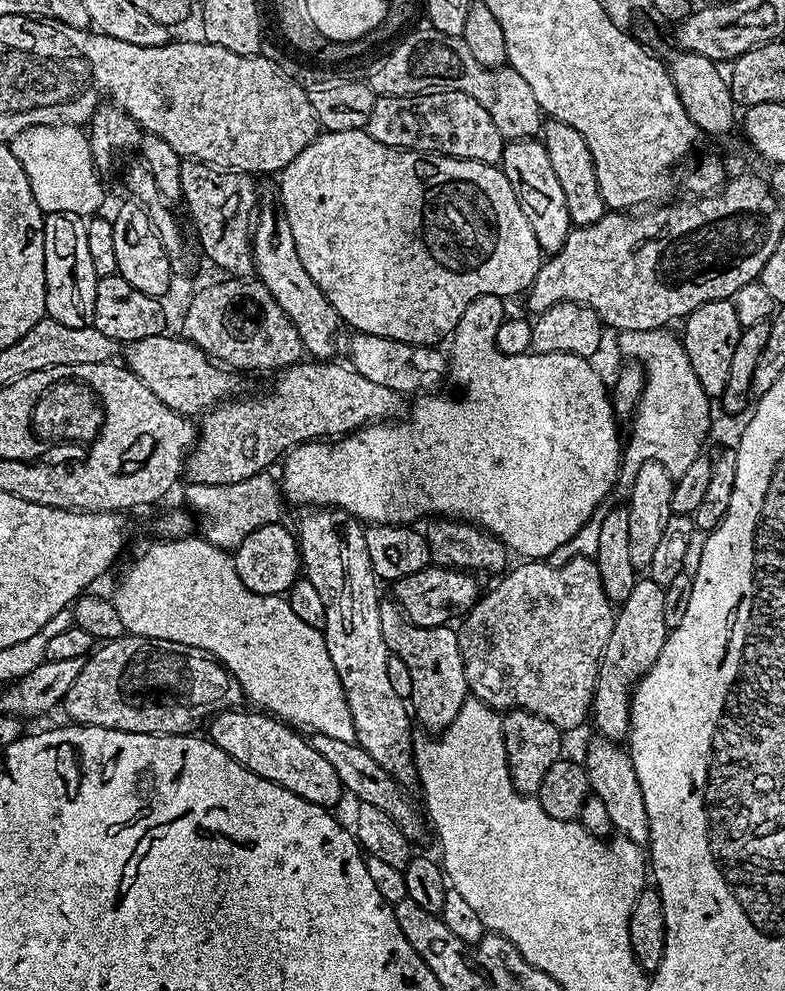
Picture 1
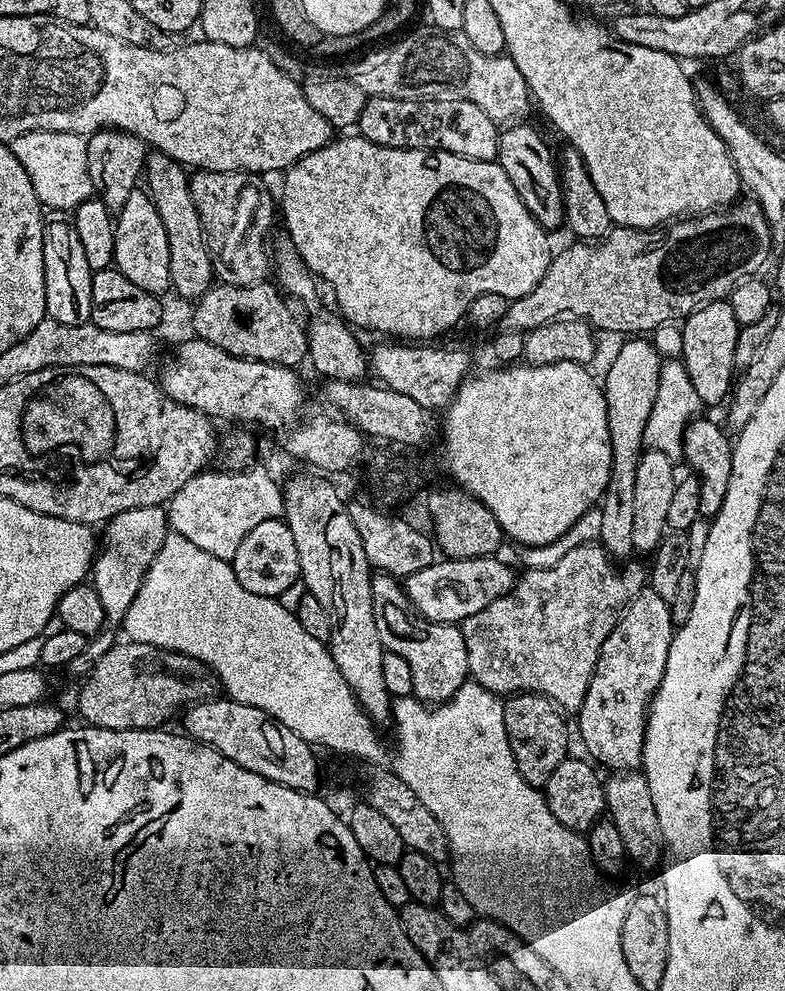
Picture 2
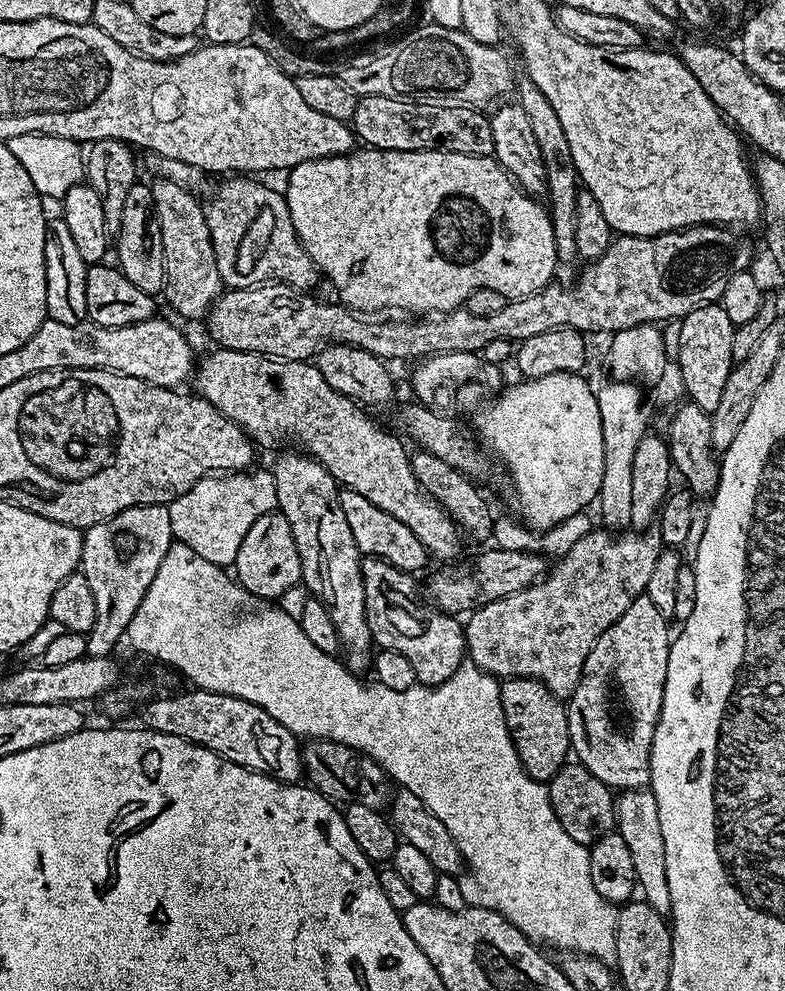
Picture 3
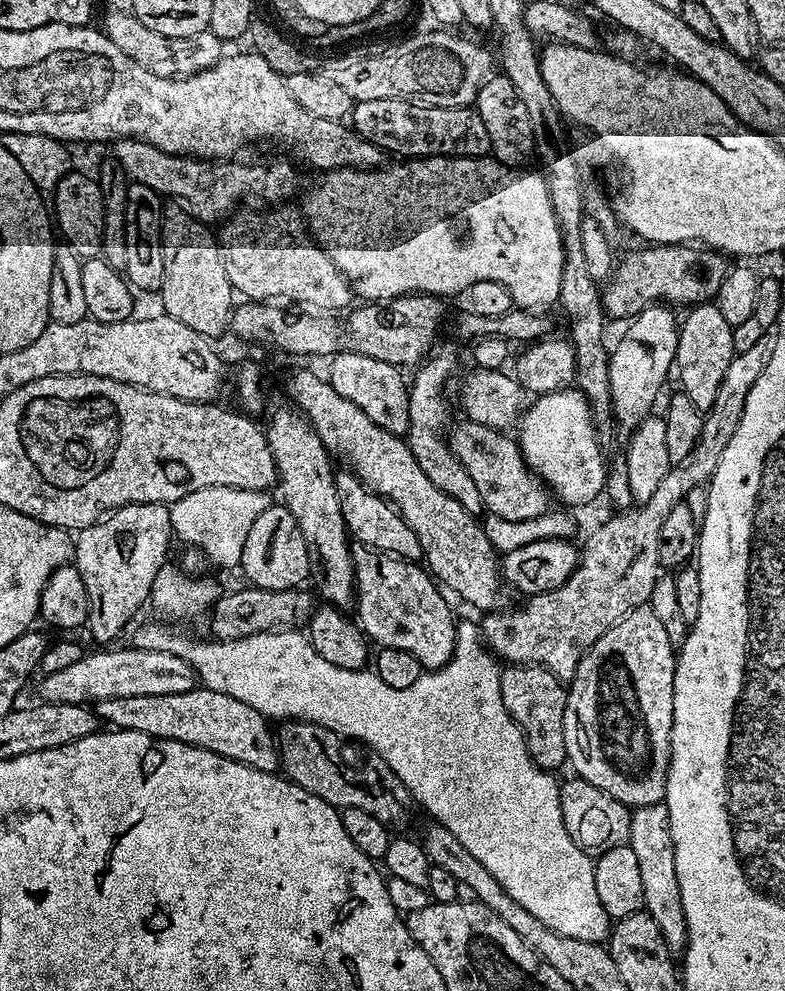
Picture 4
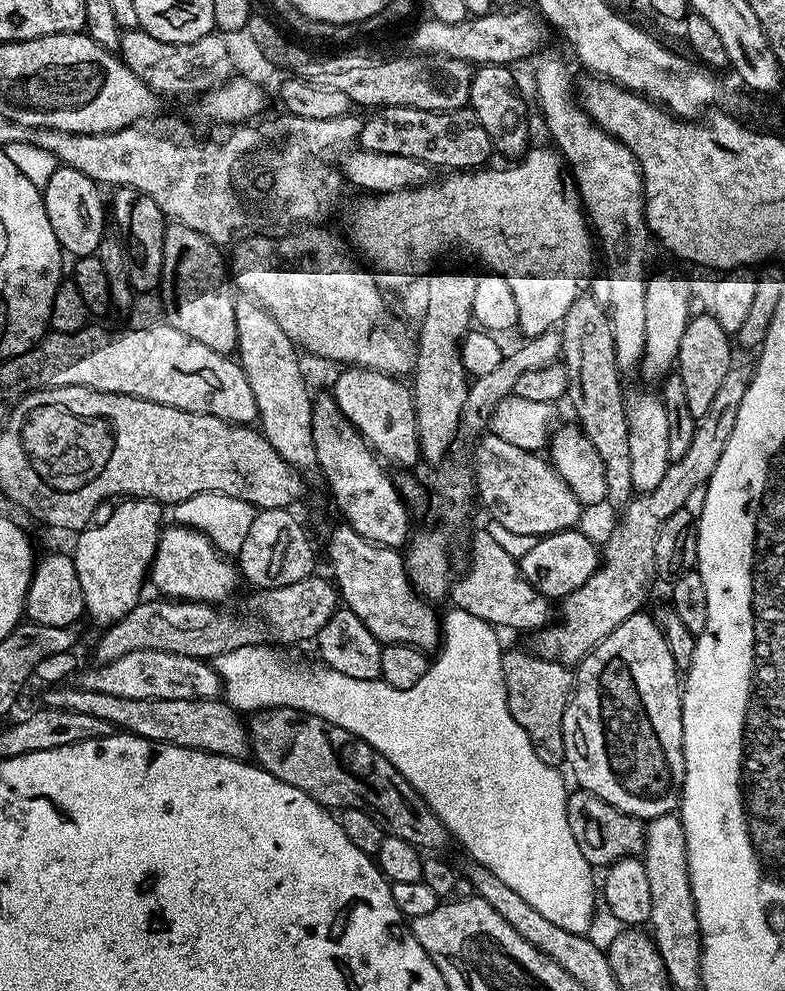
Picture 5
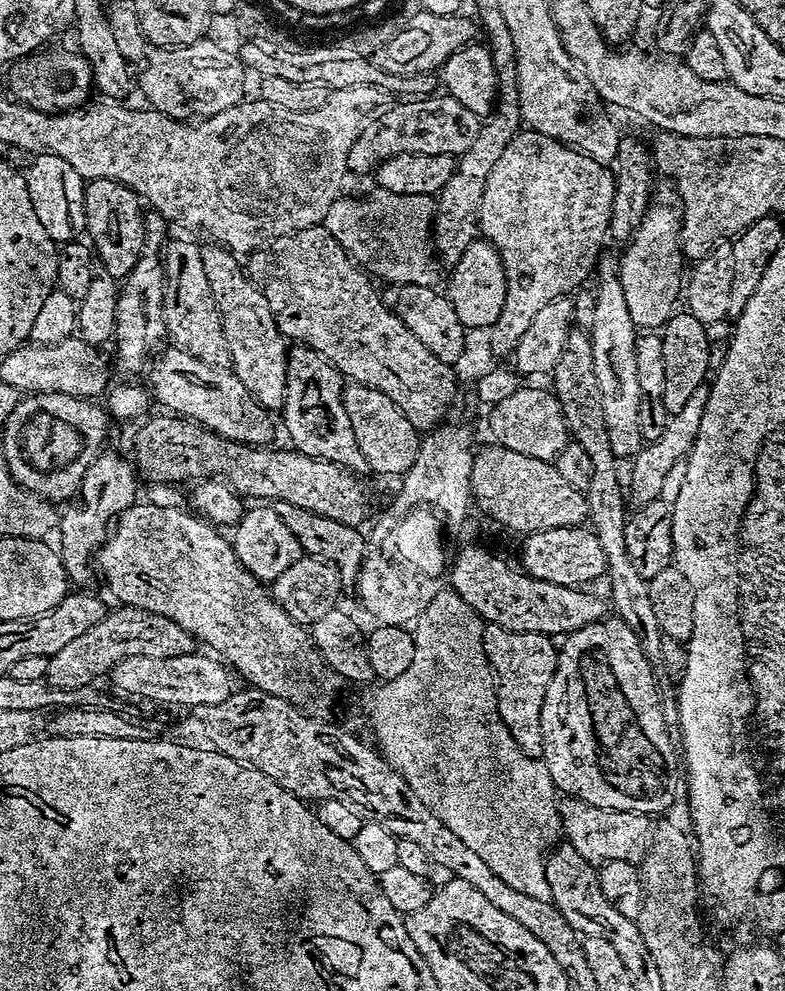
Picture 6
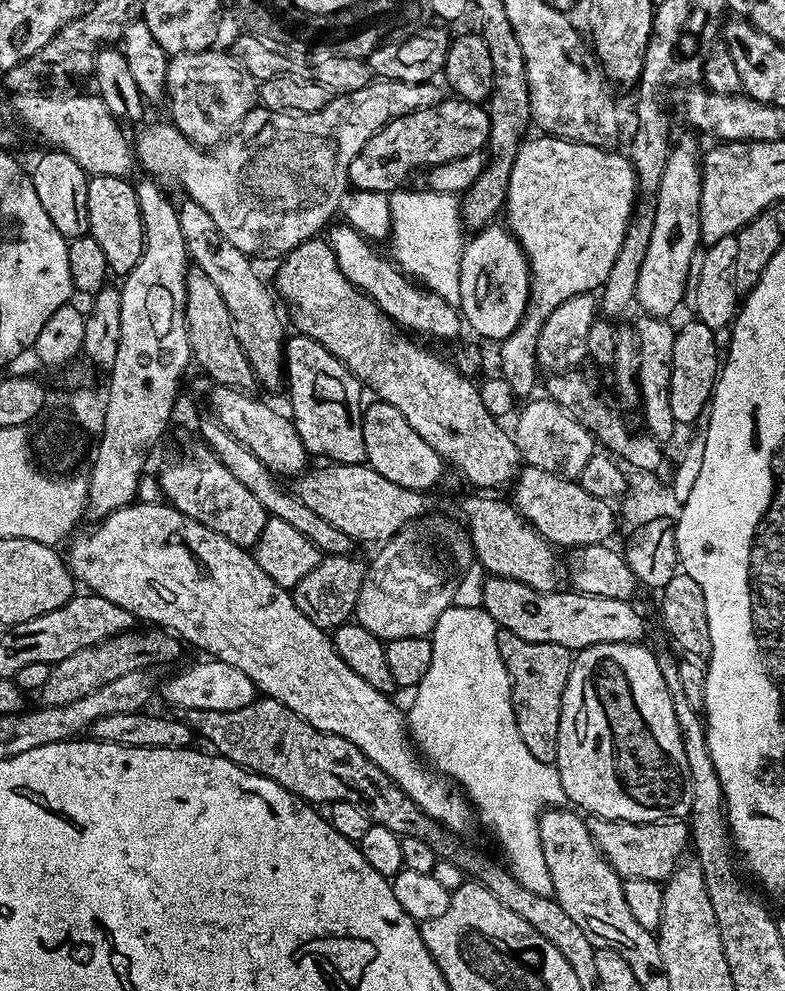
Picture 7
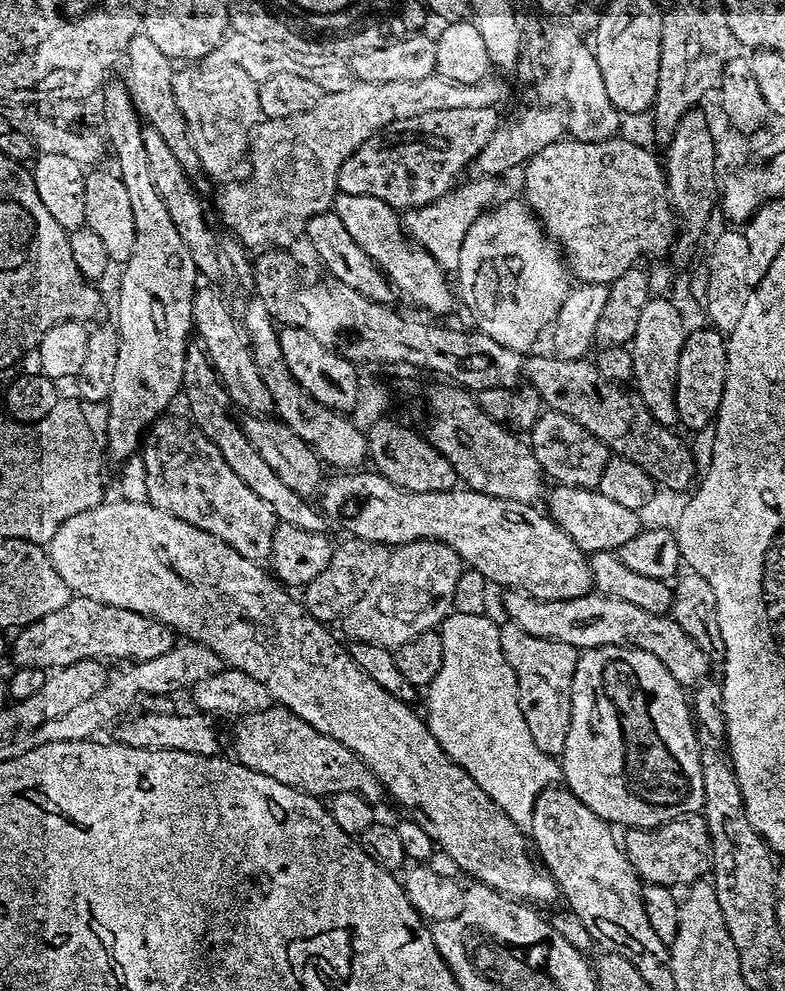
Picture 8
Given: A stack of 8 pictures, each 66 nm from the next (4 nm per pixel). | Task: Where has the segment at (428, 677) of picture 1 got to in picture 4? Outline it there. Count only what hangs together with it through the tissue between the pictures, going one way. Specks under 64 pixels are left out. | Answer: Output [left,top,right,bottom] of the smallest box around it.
[352,547,458,670]

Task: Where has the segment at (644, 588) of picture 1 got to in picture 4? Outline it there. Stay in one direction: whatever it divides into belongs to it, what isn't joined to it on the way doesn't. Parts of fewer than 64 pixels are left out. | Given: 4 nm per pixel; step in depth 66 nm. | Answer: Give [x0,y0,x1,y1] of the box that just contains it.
[564,606,677,809]

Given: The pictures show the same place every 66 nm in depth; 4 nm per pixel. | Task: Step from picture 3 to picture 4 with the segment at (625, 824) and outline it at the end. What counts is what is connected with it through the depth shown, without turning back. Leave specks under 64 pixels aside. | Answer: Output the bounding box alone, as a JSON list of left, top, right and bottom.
[628,802,688,954]

